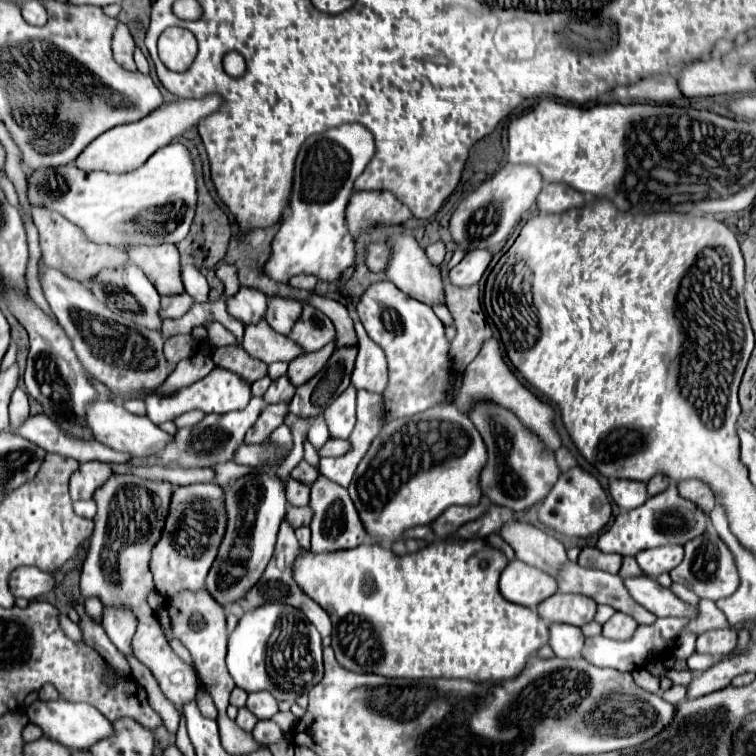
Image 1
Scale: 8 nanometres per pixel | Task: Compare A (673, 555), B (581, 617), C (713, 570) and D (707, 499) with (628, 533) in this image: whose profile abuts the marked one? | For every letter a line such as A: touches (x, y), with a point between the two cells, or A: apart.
A: touches (658, 546)
B: apart
C: touches (697, 537)
D: touches (691, 500)

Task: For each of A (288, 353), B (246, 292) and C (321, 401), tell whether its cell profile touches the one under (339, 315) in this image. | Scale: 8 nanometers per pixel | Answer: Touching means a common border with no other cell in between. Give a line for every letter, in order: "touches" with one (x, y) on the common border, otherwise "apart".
A: apart
B: apart
C: touches (346, 345)

